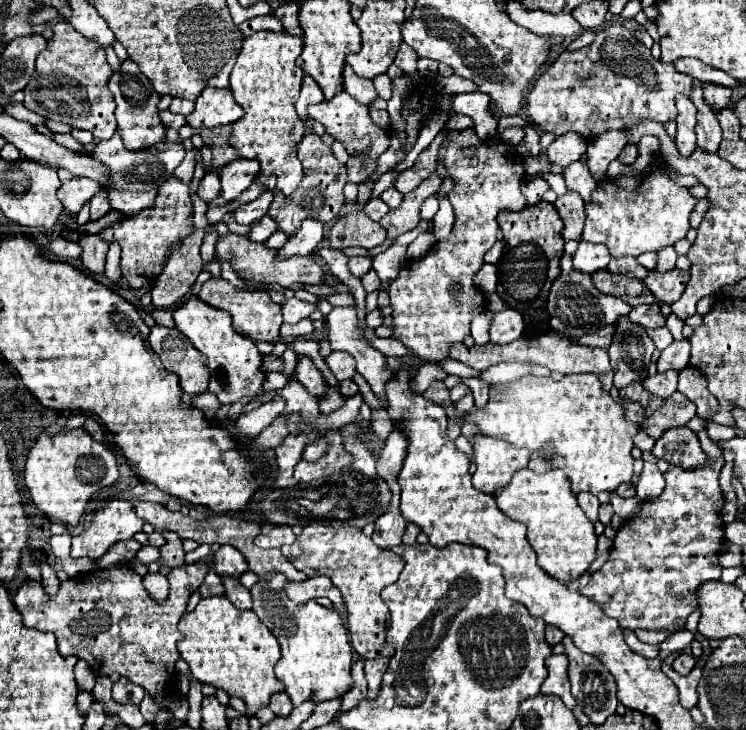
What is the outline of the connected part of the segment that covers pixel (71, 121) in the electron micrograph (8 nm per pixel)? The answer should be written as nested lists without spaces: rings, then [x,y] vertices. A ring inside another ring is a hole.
[[[58,20],[54,26],[54,38],[48,40],[48,48],[40,52],[36,60],[36,74],[24,88],[24,106],[48,120],[64,122],[72,128],[90,130],[96,140],[108,140],[116,132],[114,96],[108,90],[108,78],[112,74],[104,48],[94,40],[80,36],[66,20]]]

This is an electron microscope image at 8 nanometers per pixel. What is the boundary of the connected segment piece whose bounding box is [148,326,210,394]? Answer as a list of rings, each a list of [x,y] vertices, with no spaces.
[[[152,326],[148,334],[152,350],[160,356],[164,368],[180,376],[180,388],[186,394],[198,394],[208,388],[208,366],[192,342],[178,328]]]

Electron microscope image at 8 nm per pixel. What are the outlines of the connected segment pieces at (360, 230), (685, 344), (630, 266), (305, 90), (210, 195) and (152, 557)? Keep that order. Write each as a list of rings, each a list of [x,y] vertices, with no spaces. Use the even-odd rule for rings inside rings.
[[[362,210],[350,212],[338,218],[332,224],[330,236],[328,236],[330,246],[336,250],[342,250],[348,246],[362,246],[366,250],[372,250],[384,240],[386,240],[384,228],[378,222],[370,220]]]
[[[684,338],[684,340],[674,340],[668,348],[662,350],[656,366],[658,366],[658,372],[666,372],[666,370],[684,370],[690,362],[690,340]]]
[[[632,256],[612,258],[610,264],[608,264],[608,270],[620,272],[620,274],[626,274],[626,276],[632,276],[632,278],[640,278],[640,280],[644,280],[646,274],[648,274],[648,270],[642,268],[640,264],[636,264],[636,258],[632,258]]]
[[[304,76],[302,80],[302,90],[300,90],[300,98],[296,102],[296,112],[302,120],[308,120],[306,108],[310,104],[318,104],[320,100],[324,100],[324,94],[320,92],[320,86],[316,84],[316,80],[312,80],[312,76]]]
[[[206,172],[202,182],[200,182],[200,188],[198,188],[198,196],[204,200],[204,202],[212,202],[214,198],[220,196],[220,178],[218,178],[218,172]]]
[[[142,546],[138,552],[136,552],[136,560],[142,562],[142,564],[150,564],[160,558],[160,548],[156,546]]]

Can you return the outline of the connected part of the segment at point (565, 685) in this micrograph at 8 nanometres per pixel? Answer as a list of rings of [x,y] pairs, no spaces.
[[[550,654],[546,660],[548,678],[544,680],[540,692],[542,694],[554,694],[558,696],[566,708],[574,708],[576,700],[572,700],[570,694],[570,682],[568,682],[568,658],[564,654]]]

